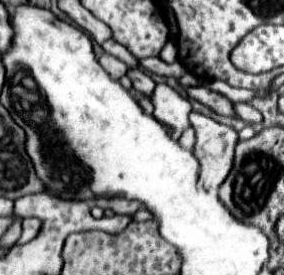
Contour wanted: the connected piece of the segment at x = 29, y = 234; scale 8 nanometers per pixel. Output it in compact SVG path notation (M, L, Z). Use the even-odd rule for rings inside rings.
M23 219L23 235L17 243L21 245L21 243L27 243L27 241L35 239L35 235L39 233L39 227L41 227L39 219Z

